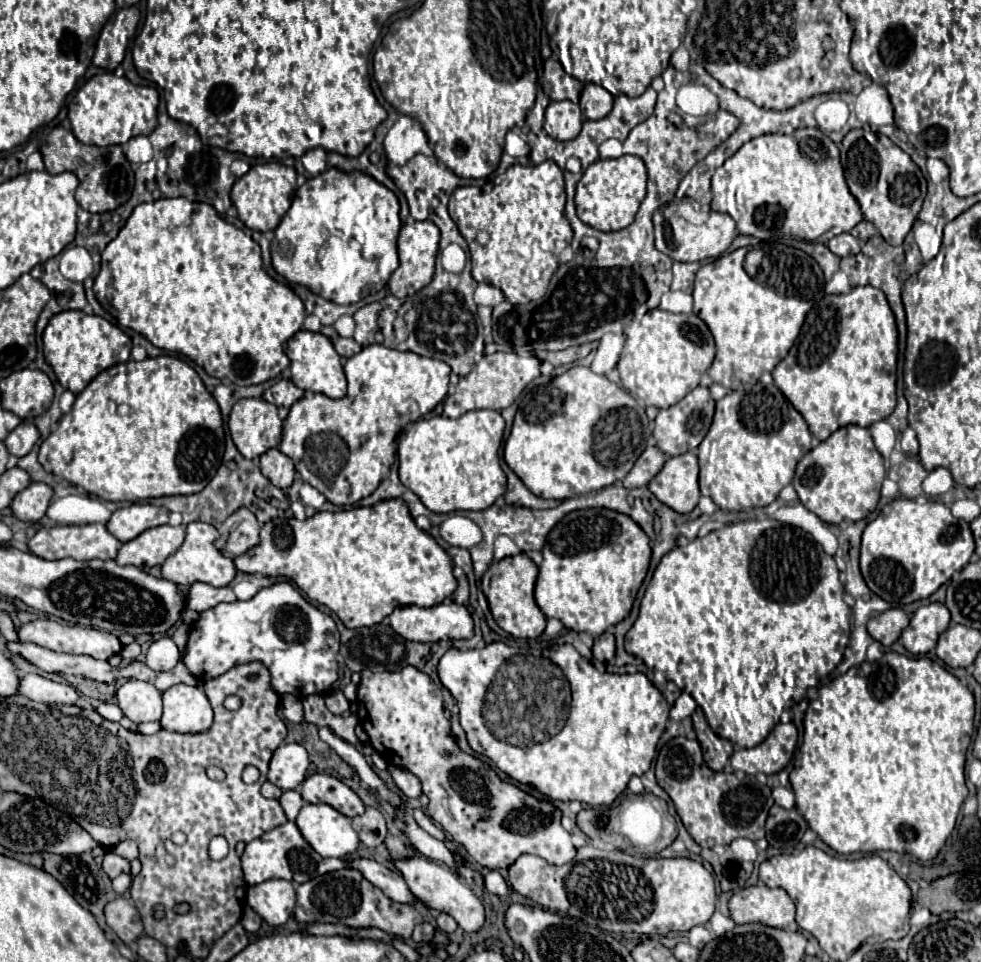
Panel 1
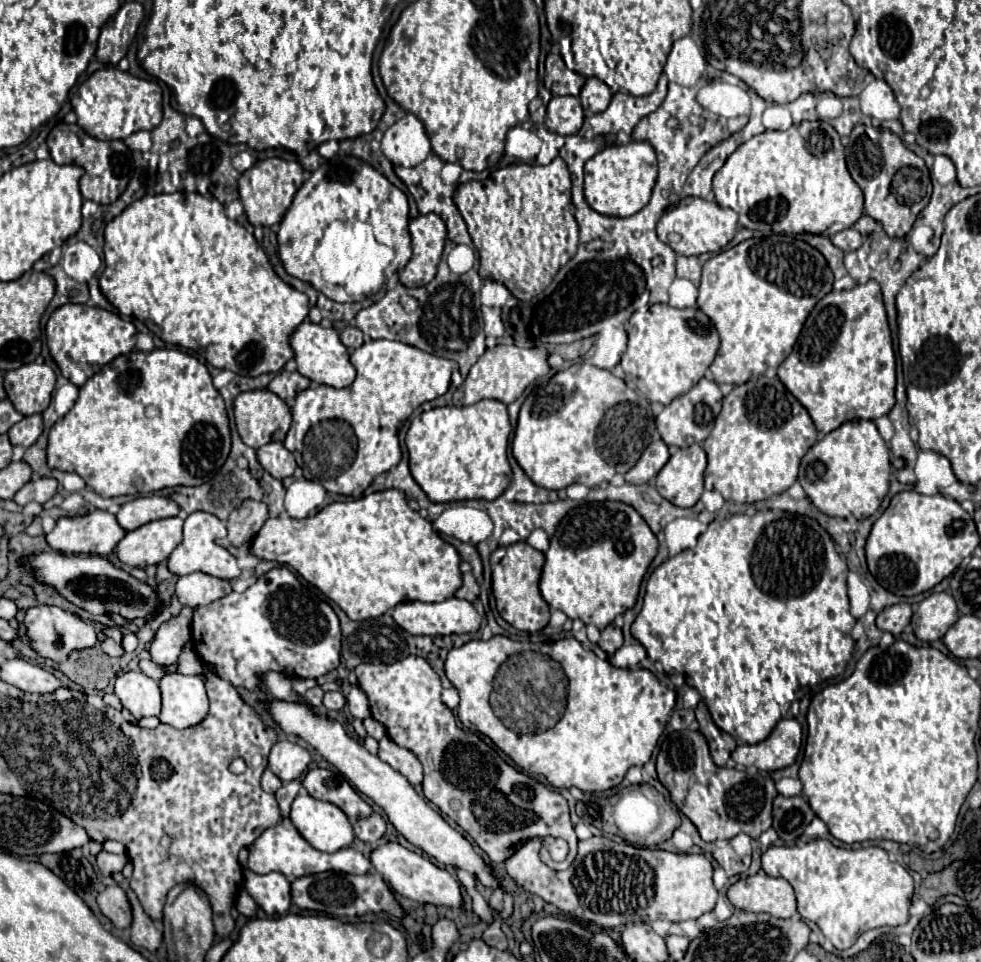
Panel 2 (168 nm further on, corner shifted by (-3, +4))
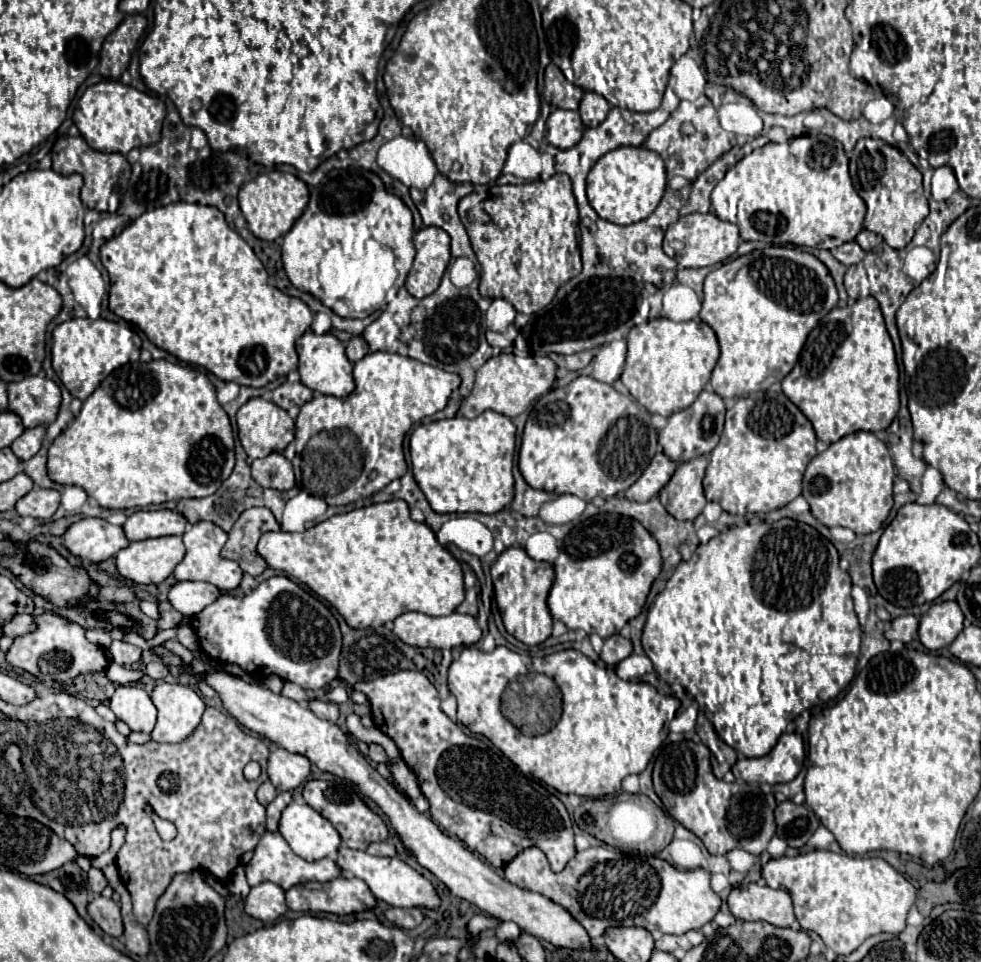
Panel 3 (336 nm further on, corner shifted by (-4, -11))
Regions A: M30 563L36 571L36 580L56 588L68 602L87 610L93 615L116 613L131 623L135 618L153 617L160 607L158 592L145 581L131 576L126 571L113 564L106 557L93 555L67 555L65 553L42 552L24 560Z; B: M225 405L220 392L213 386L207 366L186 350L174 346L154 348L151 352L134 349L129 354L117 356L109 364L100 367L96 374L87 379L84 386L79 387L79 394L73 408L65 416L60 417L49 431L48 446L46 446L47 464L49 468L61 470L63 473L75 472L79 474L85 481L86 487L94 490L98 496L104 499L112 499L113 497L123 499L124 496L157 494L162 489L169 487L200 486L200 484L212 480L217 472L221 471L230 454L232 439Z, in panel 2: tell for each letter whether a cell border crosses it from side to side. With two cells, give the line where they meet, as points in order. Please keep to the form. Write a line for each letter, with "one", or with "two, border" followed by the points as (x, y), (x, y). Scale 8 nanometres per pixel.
A: one
B: one

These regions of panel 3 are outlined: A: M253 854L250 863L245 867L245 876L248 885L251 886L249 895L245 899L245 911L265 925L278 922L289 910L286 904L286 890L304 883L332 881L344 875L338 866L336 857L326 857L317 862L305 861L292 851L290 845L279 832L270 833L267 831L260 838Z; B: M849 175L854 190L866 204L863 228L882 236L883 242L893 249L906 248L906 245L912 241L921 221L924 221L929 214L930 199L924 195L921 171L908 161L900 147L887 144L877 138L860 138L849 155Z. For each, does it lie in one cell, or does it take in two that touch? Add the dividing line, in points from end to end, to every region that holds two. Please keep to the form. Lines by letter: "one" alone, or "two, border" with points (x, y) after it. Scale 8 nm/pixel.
A: two, border (251, 886), (269, 880), (275, 882), (284, 892)
B: one

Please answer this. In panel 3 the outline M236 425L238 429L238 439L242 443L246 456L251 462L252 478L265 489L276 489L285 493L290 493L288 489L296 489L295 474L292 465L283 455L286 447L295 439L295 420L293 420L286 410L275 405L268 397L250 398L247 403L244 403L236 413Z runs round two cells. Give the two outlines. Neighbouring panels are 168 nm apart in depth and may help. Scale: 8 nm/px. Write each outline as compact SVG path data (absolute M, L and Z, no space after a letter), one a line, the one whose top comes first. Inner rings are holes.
M254 397L244 403L236 413L236 425L238 439L251 461L266 457L270 453L283 453L295 439L295 420L268 397Z
M270 453L266 457L253 460L251 462L252 478L265 489L276 489L285 493L290 493L288 489L296 489L295 474L292 465L283 453Z

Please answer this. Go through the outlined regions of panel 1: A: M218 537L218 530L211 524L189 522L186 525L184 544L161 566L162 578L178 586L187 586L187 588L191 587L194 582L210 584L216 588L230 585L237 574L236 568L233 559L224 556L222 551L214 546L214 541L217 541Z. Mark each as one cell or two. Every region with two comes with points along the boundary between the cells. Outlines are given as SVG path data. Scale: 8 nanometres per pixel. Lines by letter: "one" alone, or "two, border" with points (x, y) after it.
A: one

